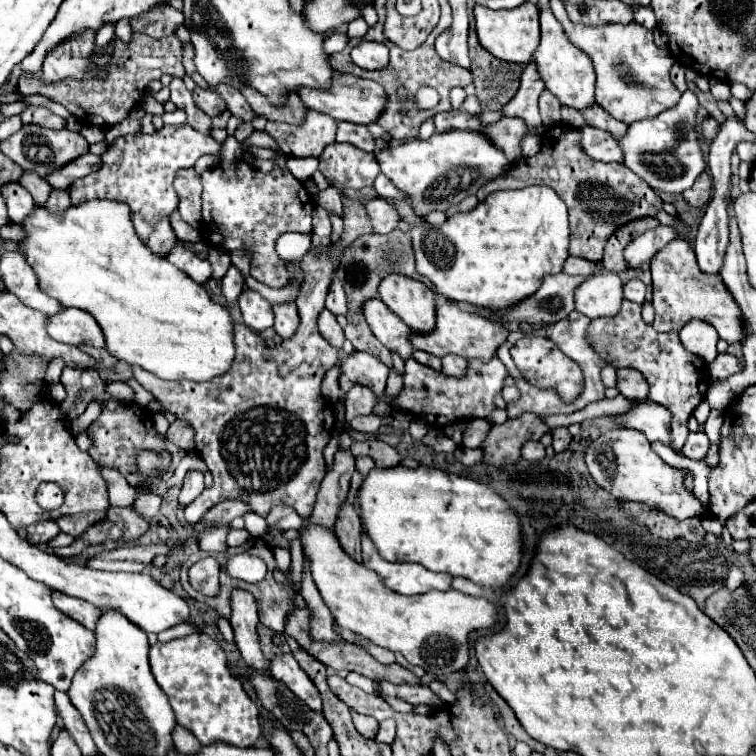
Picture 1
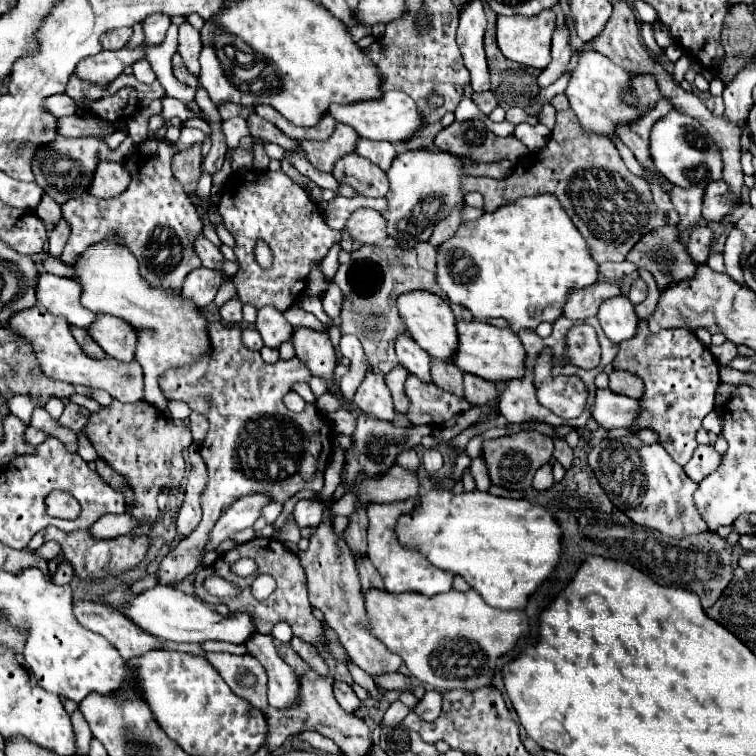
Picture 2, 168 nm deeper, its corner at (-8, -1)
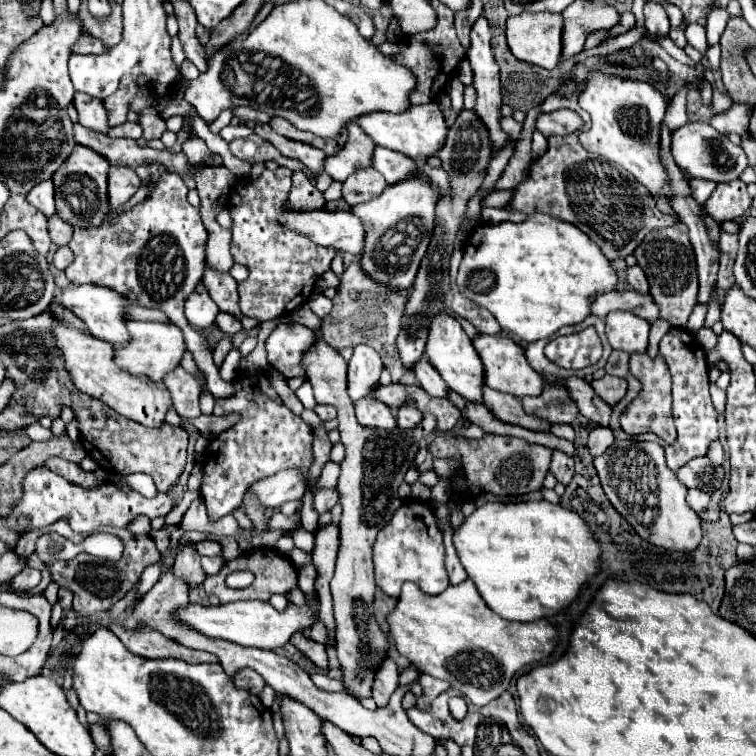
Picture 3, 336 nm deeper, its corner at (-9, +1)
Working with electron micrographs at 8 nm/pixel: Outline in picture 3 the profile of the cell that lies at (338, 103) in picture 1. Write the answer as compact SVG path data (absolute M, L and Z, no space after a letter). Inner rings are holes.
M438 102L426 104L426 106L408 106L406 112L370 112L366 116L358 116L360 128L378 144L396 152L402 152L410 158L428 158L434 156L442 146L444 146L444 138L446 138L446 124L444 124L444 116L442 110L438 106Z

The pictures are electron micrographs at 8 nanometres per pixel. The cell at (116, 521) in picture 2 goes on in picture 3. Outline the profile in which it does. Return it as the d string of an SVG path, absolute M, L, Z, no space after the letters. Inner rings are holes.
M138 516L138 520L132 520L132 524L126 526L126 530L132 534L148 534L150 532L150 518Z

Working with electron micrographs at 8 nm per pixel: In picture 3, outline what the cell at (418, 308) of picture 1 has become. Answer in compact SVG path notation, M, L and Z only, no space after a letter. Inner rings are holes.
M440 312L430 322L430 336L426 340L426 356L428 356L430 364L440 372L440 376L444 378L444 382L448 384L450 390L458 392L466 400L482 402L484 376L482 376L480 356L476 354L476 350L472 346L472 340L466 336L466 332L462 330L460 322L452 314Z

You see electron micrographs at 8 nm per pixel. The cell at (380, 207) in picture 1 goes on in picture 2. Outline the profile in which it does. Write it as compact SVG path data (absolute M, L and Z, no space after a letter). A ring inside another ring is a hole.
M355 210L349 216L345 230L349 232L351 240L361 244L379 244L381 240L385 240L385 220L377 210Z

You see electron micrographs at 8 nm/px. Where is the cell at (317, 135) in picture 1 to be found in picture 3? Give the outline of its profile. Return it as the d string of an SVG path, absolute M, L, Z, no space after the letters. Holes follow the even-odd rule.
M350 122L346 144L334 156L326 156L324 172L328 172L334 180L344 182L358 168L370 166L374 146L376 144L364 134L364 130L356 122Z

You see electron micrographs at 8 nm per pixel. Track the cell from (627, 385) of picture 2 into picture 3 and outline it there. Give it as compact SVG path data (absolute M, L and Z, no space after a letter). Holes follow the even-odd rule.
M606 374L606 376L600 378L600 380L592 380L592 388L594 388L596 394L598 394L600 398L604 398L608 404L620 402L620 400L626 396L626 392L628 392L626 380L616 378L616 376L610 376L610 374Z

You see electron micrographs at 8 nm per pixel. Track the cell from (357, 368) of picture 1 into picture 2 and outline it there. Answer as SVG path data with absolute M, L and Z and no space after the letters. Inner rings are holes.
M371 370L369 376L365 376L365 382L359 386L359 390L353 398L353 404L359 410L371 414L373 418L379 418L385 422L391 422L395 416L393 400L391 400L387 386L385 386L383 374L379 374L375 370Z

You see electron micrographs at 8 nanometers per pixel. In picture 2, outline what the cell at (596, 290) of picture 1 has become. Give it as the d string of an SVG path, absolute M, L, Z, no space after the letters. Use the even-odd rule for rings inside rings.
M617 296L603 302L597 318L605 336L615 344L631 340L637 334L637 316L627 296Z

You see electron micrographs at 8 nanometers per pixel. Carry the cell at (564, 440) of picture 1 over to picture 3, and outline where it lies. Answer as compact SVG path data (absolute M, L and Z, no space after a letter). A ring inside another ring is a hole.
M554 450L550 472L558 478L558 482L568 484L572 480L572 476L574 476L574 458L560 452L560 450Z

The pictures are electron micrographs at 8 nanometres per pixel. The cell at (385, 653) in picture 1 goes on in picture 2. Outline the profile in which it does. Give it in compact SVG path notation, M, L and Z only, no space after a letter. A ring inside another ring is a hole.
M327 514L321 526L311 536L309 548L305 552L297 552L297 556L307 574L311 606L323 612L325 624L337 632L337 638L341 646L347 650L349 658L371 678L377 678L387 672L397 672L403 662L401 658L397 658L397 654L389 652L387 646L383 646L381 640L377 640L369 632L369 622L367 622L367 614L363 606L355 558L349 554L349 548L345 546L345 542L341 542L341 538L335 534L335 528L329 524Z

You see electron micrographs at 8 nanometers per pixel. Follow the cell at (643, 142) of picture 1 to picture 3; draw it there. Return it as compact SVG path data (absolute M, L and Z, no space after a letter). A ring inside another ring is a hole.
M688 122L682 128L674 130L670 150L672 150L674 162L678 164L678 168L690 178L730 182L730 180L740 178L742 170L748 166L748 158L744 150L740 146L734 146L724 134L720 134L710 124L704 124L704 122Z

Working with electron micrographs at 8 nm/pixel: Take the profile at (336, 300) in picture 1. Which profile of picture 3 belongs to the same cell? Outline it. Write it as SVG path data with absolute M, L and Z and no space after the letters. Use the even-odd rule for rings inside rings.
M318 294L318 296L308 300L308 306L312 308L314 314L318 314L320 318L326 318L330 314L330 310L332 310L332 300L326 298L324 294Z

